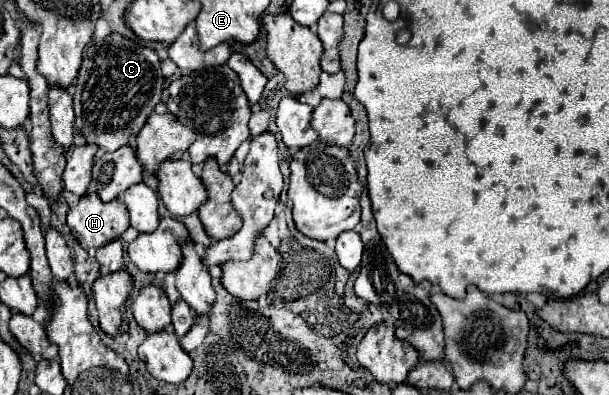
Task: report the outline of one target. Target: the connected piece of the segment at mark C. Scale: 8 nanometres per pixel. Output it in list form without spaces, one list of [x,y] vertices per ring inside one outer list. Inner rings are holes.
[[[119,33],[107,35],[97,45],[97,51],[87,51],[83,57],[77,85],[75,85],[75,95],[73,95],[75,131],[83,133],[87,143],[95,143],[105,151],[115,151],[117,147],[125,145],[133,135],[137,135],[141,131],[141,127],[147,123],[155,105],[161,103],[163,83],[165,83],[165,79],[163,79],[163,73],[159,67],[159,57],[157,57],[155,49],[143,47],[141,43],[135,43]]]

